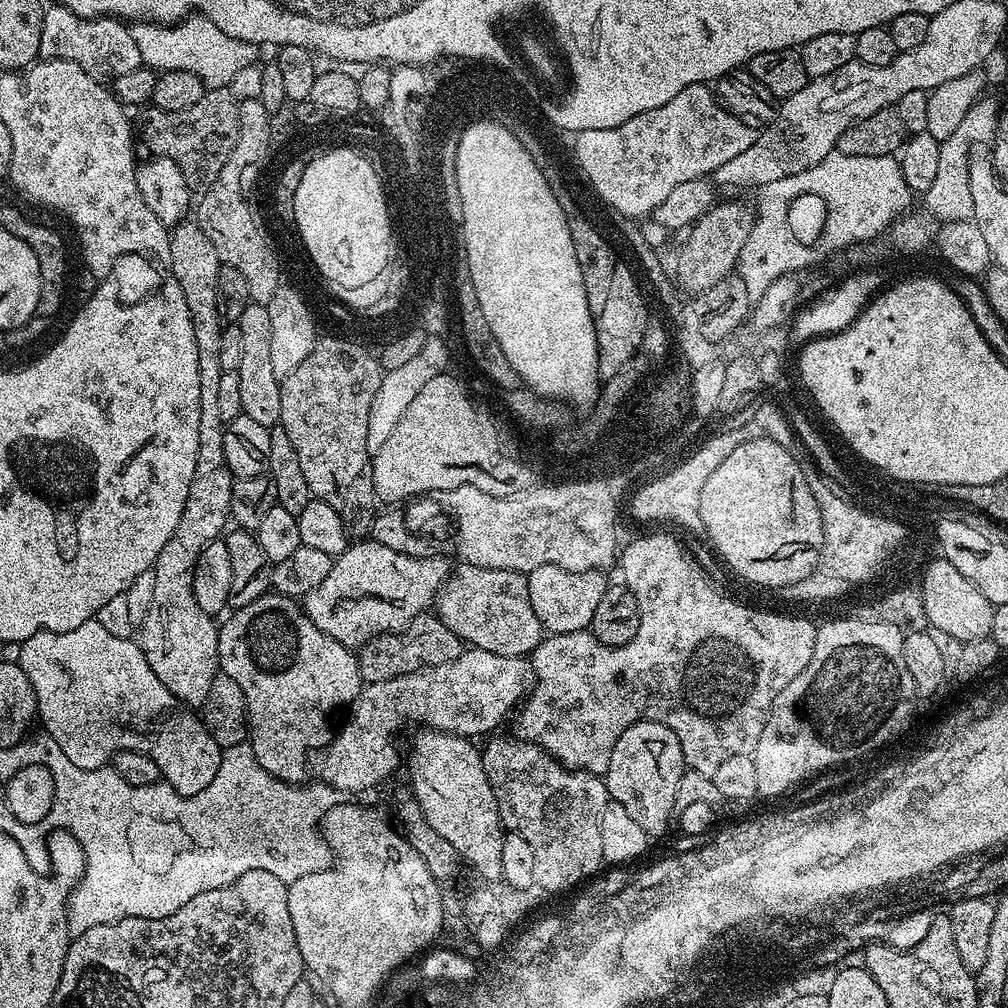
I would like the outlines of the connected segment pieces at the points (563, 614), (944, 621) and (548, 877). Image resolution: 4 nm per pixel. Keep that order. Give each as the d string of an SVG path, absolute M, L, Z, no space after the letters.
M544 565L527 575L530 606L538 614L541 629L548 634L570 634L592 627L594 610L610 585L603 571L592 568L585 572L571 572L558 565Z
M936 558L924 570L921 598L925 606L927 623L935 630L942 631L961 642L983 640L990 637L990 622L994 619L993 604L977 590L950 562Z
M493 735L488 741L493 740L483 745L482 766L486 770L486 778L490 778L490 790L494 790L494 798L498 802L500 823L507 831L522 834L522 838L530 842L530 850L534 850L536 884L548 892L564 892L575 884L583 885L591 881L601 871L600 864L605 863L600 815L610 803L610 797L603 779L589 772L577 772L575 768L553 760L552 755L539 744L498 735Z

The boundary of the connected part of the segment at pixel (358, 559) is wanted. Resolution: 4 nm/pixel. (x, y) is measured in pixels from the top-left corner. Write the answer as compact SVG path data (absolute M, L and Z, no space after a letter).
M360 538L357 544L349 543L343 553L332 561L330 574L310 594L303 597L302 607L305 614L332 640L342 646L359 650L365 644L388 633L399 634L418 616L425 615L433 607L440 585L450 575L449 561L439 556L422 557L419 554L407 556L398 550L389 550L376 540Z

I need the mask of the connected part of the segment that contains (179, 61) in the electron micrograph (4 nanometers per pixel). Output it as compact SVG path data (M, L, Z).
M199 14L189 15L169 25L140 22L131 31L134 42L138 44L141 61L147 67L160 72L186 70L190 74L198 74L205 89L228 86L237 73L255 65L258 60L257 45L222 34L222 30L214 26L214 22Z

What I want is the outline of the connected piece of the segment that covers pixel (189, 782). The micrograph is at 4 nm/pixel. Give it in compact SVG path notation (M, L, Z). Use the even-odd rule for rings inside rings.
M93 618L86 621L82 626L74 626L74 630L66 630L65 632L39 632L30 638L26 638L20 644L19 665L20 669L26 674L26 678L30 678L30 686L34 686L36 714L39 723L44 723L43 731L51 740L60 744L62 754L66 754L66 758L70 758L70 762L74 762L74 766L78 766L82 770L98 770L99 768L105 767L120 752L137 752L143 756L150 757L159 766L163 783L169 784L180 796L198 794L202 790L206 790L206 786L210 786L210 782L214 782L214 774L218 774L222 749L218 746L218 742L214 742L214 738L210 738L203 719L197 713L195 716L192 713L195 711L189 705L181 704L178 698L174 698L174 694L170 690L166 690L166 686L162 686L158 674L154 674L154 670L150 670L150 662L146 662L140 645L135 639L127 640L126 638L118 638L115 634L109 634Z

